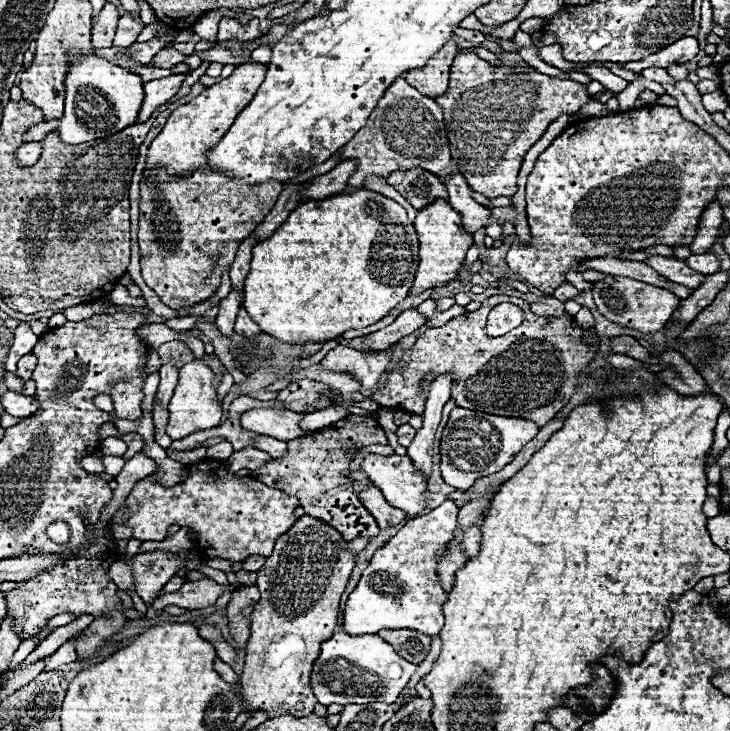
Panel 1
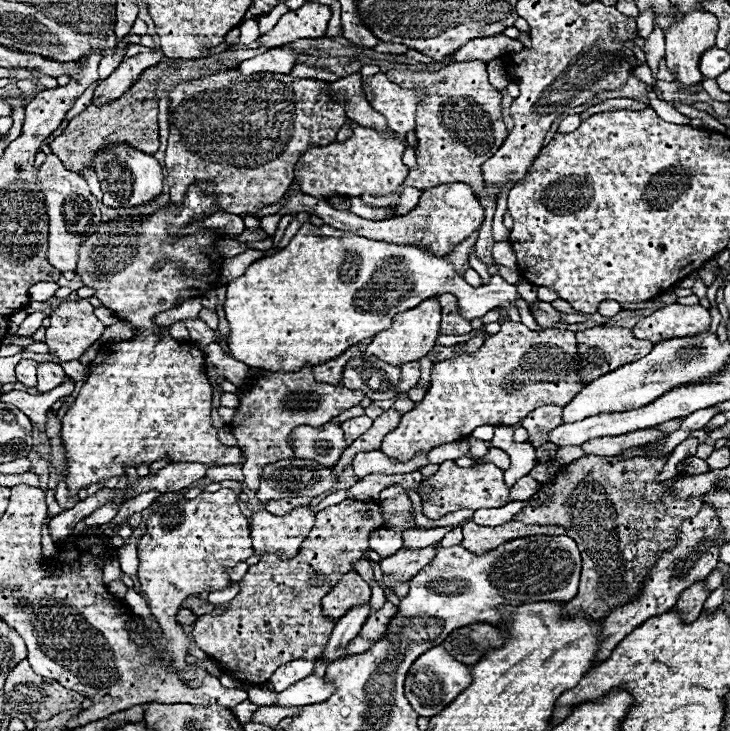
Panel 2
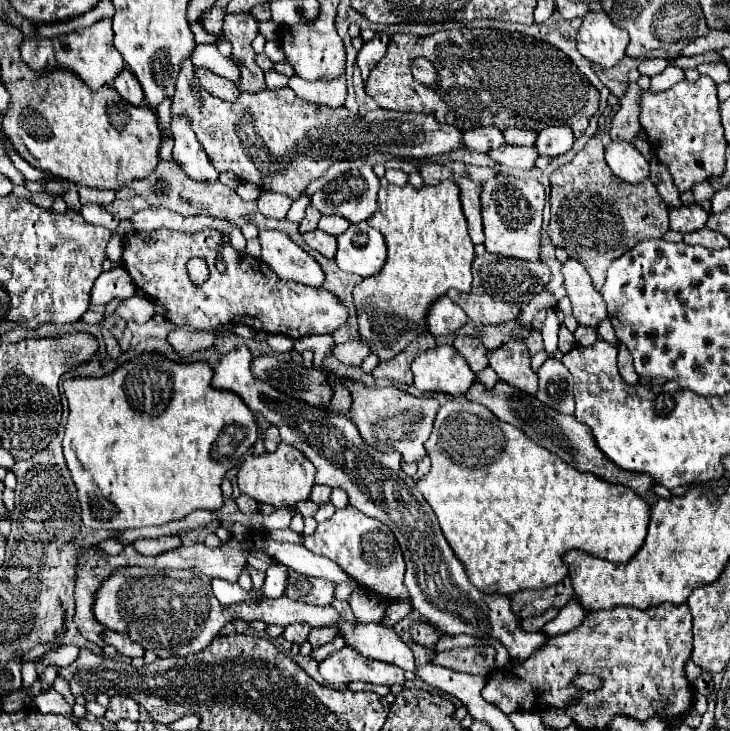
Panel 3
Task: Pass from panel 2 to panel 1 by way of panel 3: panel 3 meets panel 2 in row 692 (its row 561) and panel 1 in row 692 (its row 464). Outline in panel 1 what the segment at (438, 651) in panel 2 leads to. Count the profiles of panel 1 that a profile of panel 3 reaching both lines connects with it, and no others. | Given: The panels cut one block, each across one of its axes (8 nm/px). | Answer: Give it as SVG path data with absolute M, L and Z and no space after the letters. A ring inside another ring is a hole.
M336 632L322 644L320 656L312 668L312 688L322 706L330 706L338 700L394 704L416 668L418 664L400 658L396 650L378 634L350 636L346 632Z

